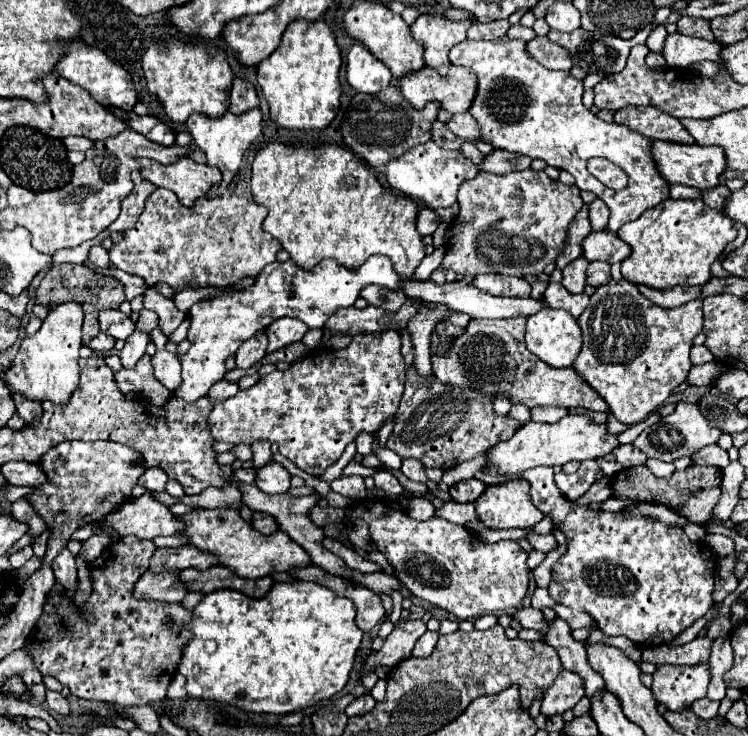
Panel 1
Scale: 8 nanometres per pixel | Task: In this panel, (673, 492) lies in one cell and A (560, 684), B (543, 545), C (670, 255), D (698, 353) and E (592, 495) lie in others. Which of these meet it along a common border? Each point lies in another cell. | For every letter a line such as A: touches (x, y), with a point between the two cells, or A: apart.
A: apart
B: apart
C: apart
D: apart
E: touches (611, 487)

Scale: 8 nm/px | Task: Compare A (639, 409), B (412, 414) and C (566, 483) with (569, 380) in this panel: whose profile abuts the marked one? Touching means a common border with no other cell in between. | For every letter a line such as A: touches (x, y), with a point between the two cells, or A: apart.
A: touches (591, 387)
B: touches (462, 387)
C: apart

